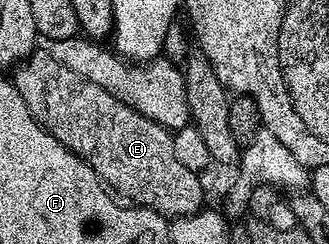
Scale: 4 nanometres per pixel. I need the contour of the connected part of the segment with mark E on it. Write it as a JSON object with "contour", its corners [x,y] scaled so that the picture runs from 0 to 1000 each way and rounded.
{"contour":[[[122,201],[100,205],[88,238],[58,258],[49,295],[49,373],[55,393],[67,393],[67,410],[79,410],[79,443],[91,443],[103,492],[116,492],[125,525],[152,541],[164,574],[176,574],[213,623],[237,635],[301,721],[331,783],[350,787],[392,832],[495,877],[514,902],[568,877],[599,877],[623,840],[620,762],[608,750],[611,717],[578,705],[578,689],[562,689],[529,643],[523,549],[498,520],[389,439],[371,410],[353,406],[295,344],[237,311],[201,279],[198,262],[182,262],[161,230]]]}

